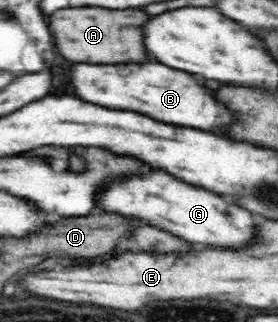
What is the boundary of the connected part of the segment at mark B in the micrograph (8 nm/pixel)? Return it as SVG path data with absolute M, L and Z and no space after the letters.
M158 62L146 64L72 64L70 66L70 84L74 86L76 96L92 104L104 104L106 108L126 108L132 112L146 114L154 120L166 124L192 126L200 130L210 130L222 120L230 120L202 84L186 72L166 68Z

